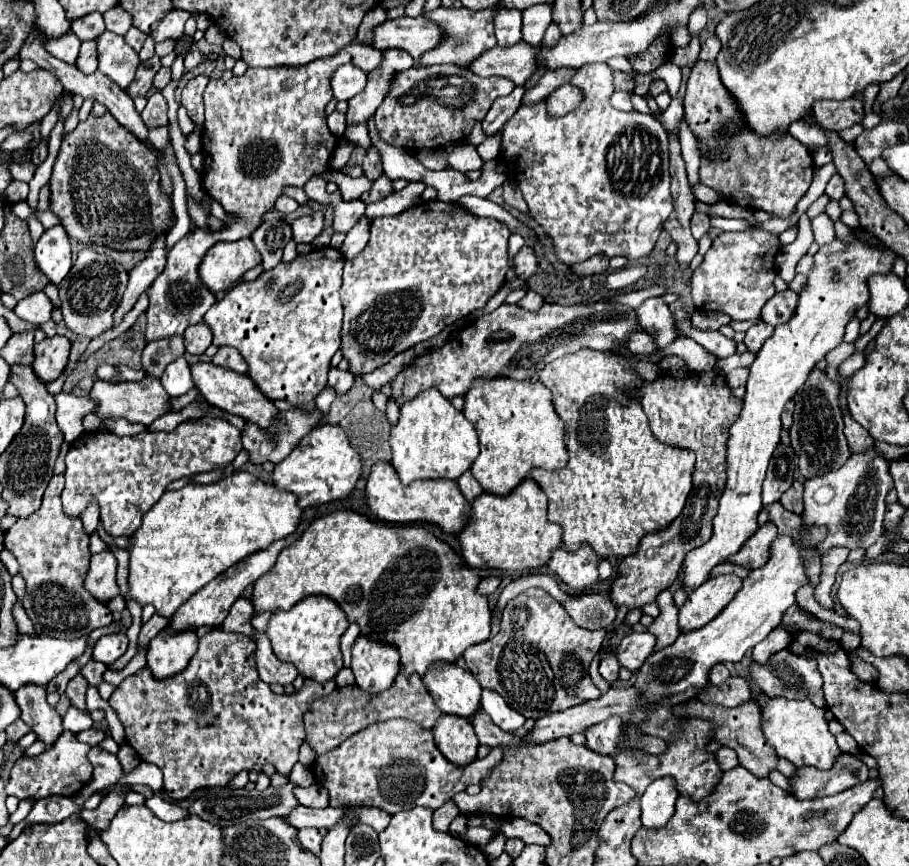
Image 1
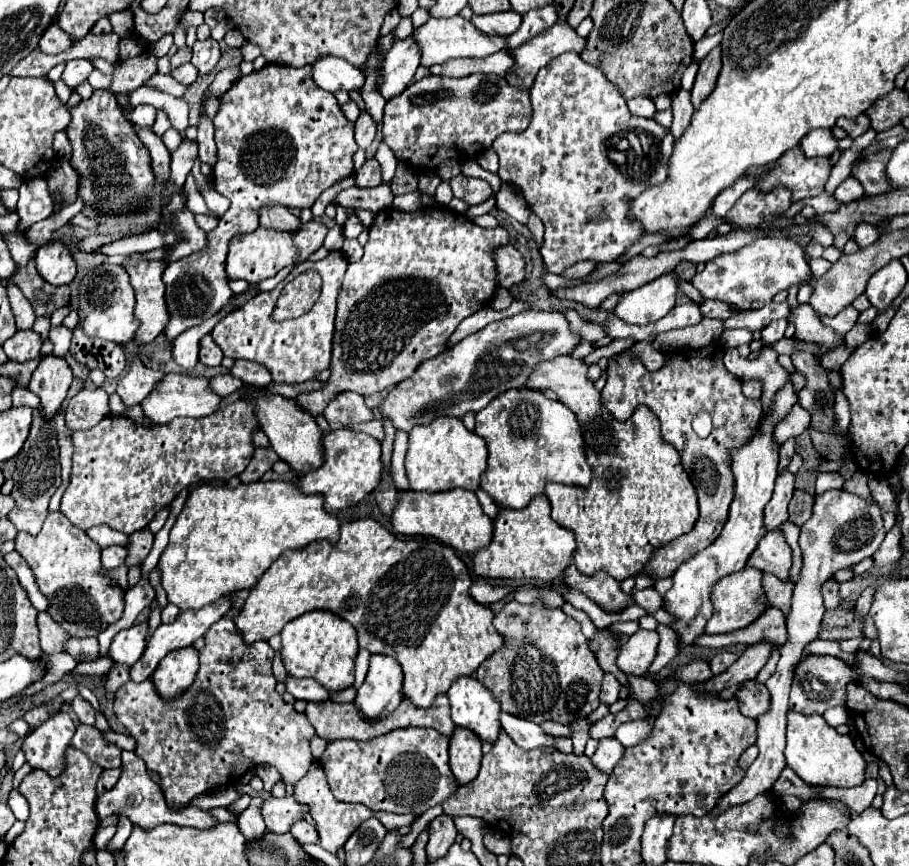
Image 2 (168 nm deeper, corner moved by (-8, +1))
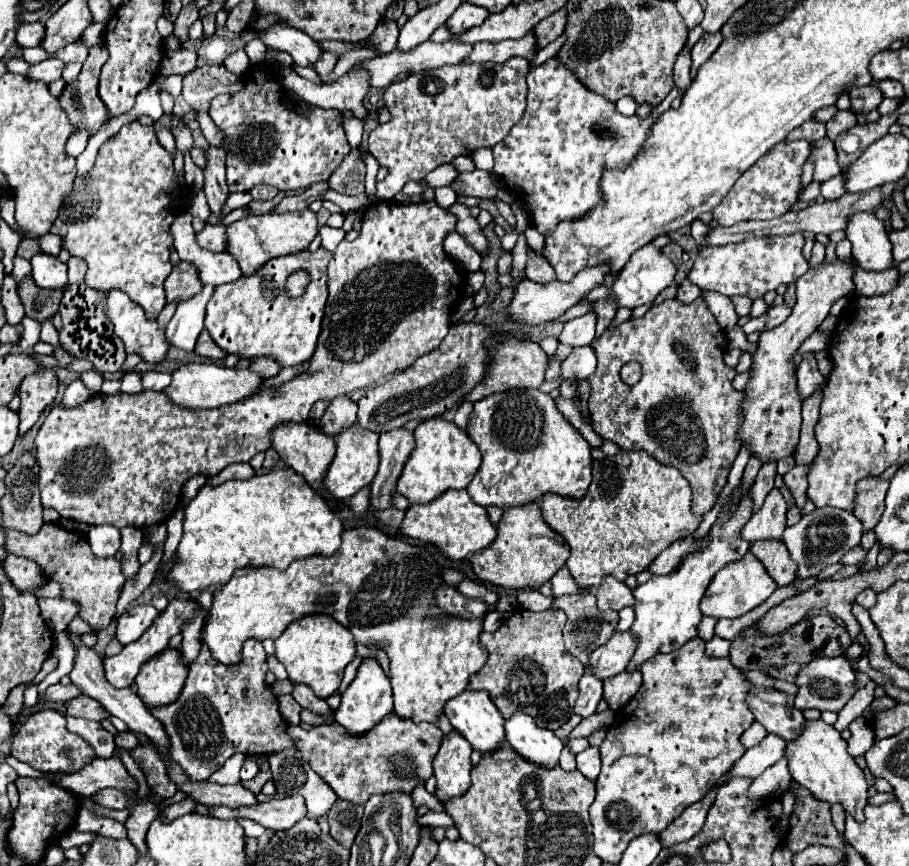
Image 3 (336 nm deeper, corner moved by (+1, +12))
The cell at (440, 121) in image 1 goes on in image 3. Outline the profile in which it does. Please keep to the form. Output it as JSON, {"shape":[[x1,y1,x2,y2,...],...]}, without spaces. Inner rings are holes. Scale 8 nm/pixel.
{"shape":[[514,56,504,64,458,64,458,66,440,66,434,70,424,70,406,76,404,80,392,82,384,92,384,106,392,114,390,122,380,124,372,130,368,138,368,152,376,158,376,162,388,168,388,176,376,184,378,200,392,200,406,182,424,180,428,172,436,166,452,162,456,156,472,156,478,148,492,148,504,136,508,136,510,128,524,114,524,96,526,96,526,74,530,62,526,58],[490,74,490,82,484,84,482,78]]}

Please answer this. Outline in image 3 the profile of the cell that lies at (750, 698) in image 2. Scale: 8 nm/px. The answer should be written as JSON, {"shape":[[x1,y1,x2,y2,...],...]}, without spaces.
{"shape":[[762,690,748,694,748,708,754,718,770,732,786,742,796,740,804,730,804,716,794,706,794,696,780,690]]}

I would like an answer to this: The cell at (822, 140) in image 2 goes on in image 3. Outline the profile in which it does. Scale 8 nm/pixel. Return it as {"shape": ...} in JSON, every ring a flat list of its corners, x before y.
{"shape":[[794,140,793,142,780,142,770,148,748,172,744,172,728,196,712,210,714,220,720,226,734,226,744,220,770,220,776,216,784,216,792,204,798,200,802,190,802,166,810,154,808,140]]}

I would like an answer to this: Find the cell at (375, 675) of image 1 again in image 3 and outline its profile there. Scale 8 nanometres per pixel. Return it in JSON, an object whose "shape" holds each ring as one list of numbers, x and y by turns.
{"shape":[[364,660,354,682,348,686,348,690,342,694,342,704,334,712,334,720,344,726,344,730,350,736,364,736,374,728,384,716,392,712,392,686,386,678,384,670,380,668,378,660]]}

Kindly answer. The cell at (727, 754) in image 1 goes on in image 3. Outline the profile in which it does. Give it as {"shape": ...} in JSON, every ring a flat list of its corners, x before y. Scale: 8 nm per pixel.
{"shape":[[754,722,744,734,742,734,742,744,746,746,746,748,752,748,756,742,760,742,764,736,766,736,768,732,766,732,766,728,764,726,760,726,758,722]]}

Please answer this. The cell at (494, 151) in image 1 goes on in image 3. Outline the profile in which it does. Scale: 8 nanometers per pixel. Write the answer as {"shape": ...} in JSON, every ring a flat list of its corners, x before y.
{"shape":[[480,148,480,152,472,154,472,160,474,160,476,168,492,172,492,166,494,166,494,158,492,158,492,150,490,150,490,148]]}

